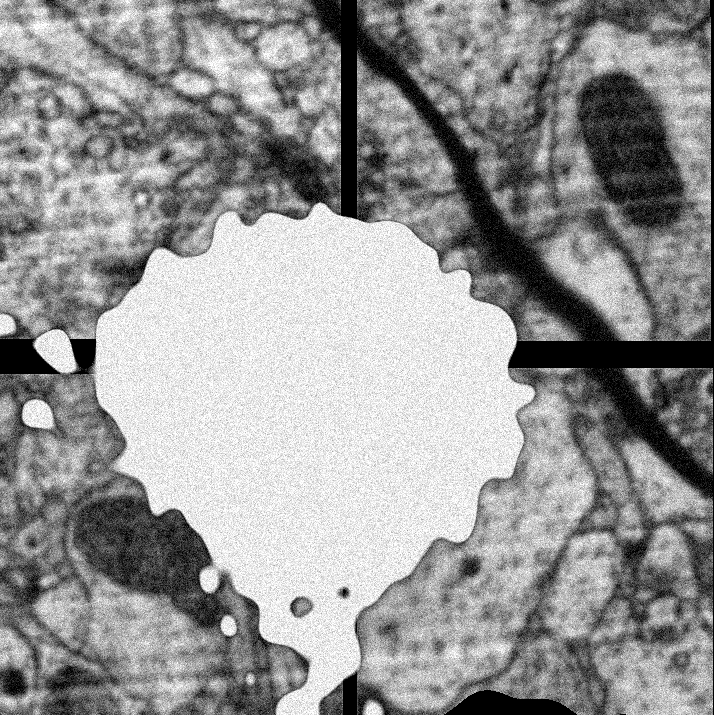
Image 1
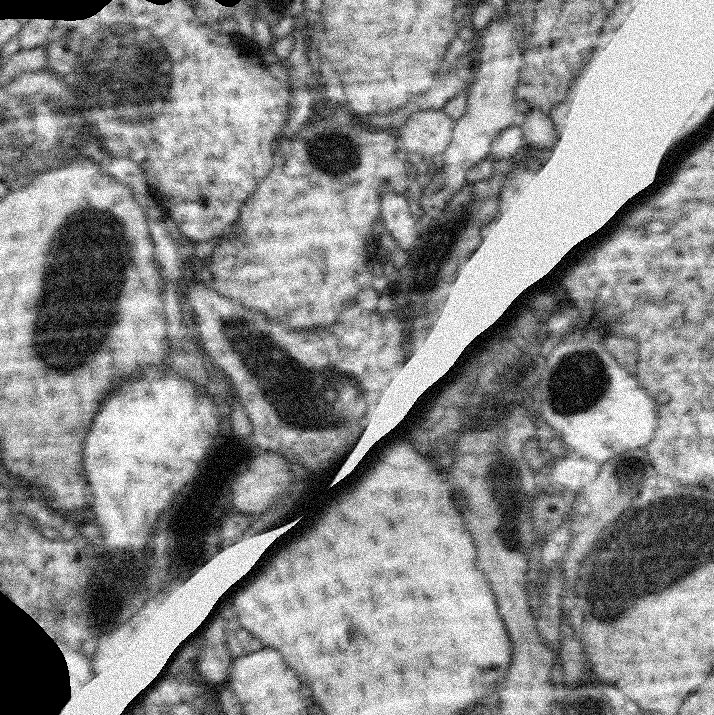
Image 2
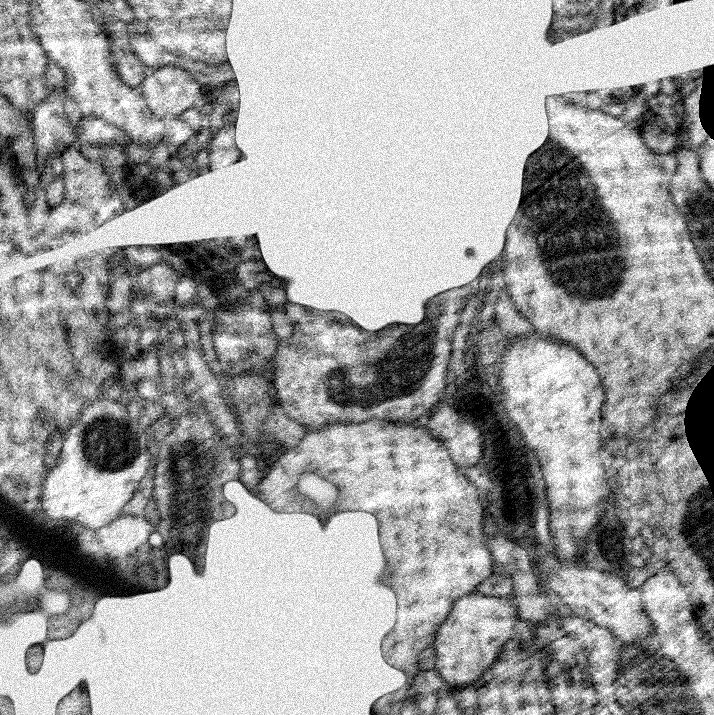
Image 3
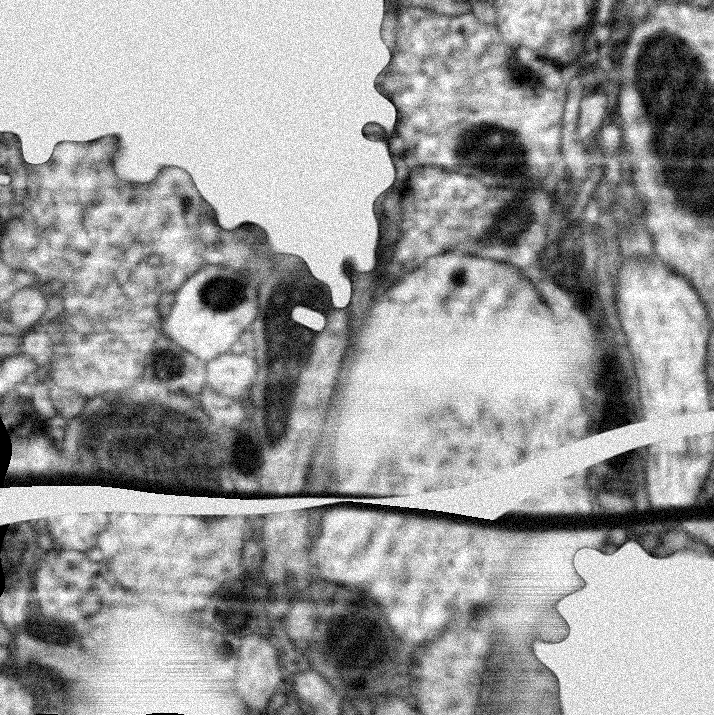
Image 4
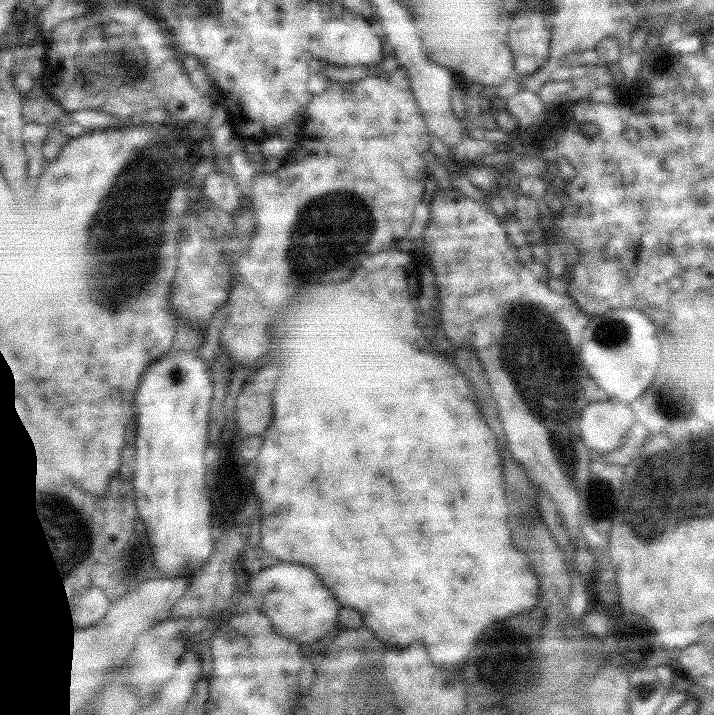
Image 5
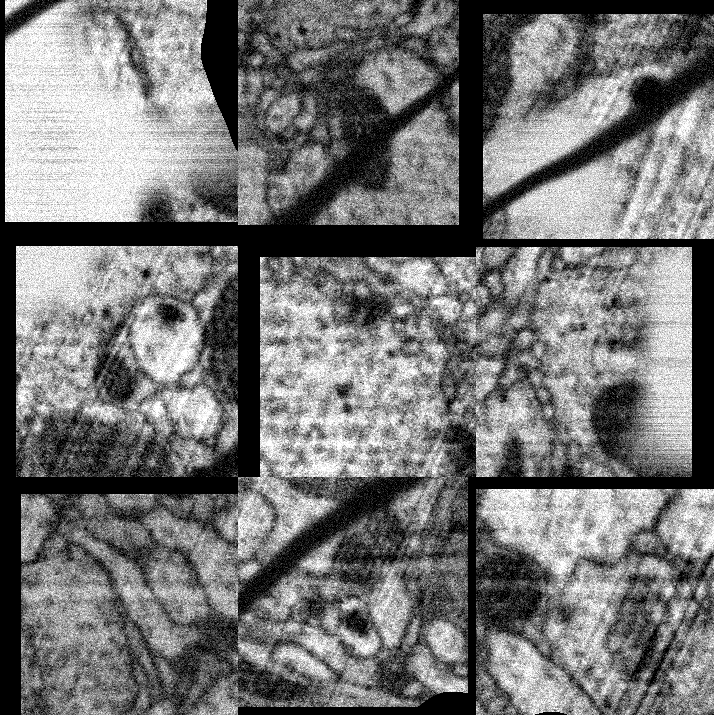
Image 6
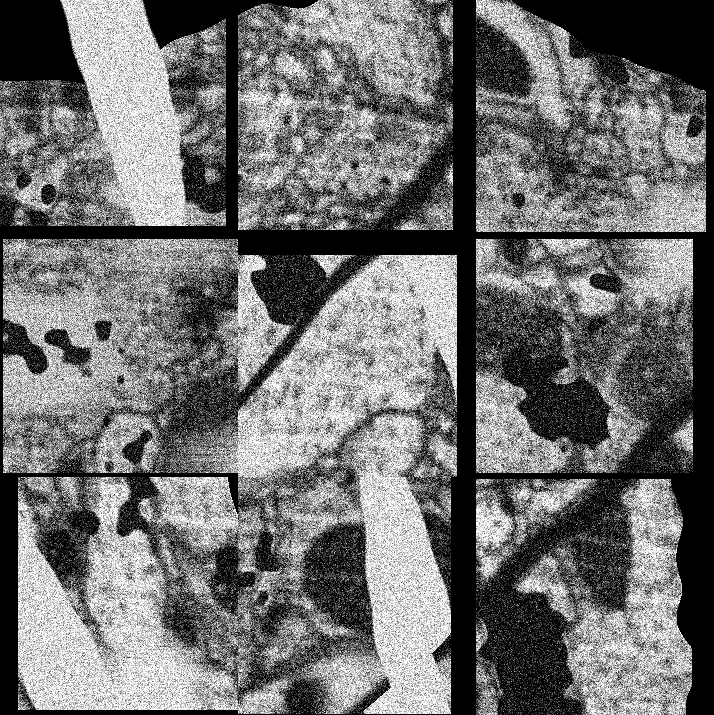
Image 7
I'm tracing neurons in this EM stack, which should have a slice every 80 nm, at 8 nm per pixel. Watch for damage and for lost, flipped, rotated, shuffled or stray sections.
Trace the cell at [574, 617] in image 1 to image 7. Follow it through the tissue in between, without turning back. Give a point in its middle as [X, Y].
[389, 447]

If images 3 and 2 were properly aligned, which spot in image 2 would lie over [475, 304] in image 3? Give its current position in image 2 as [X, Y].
[202, 347]

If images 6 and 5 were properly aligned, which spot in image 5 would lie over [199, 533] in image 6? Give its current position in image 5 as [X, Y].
[117, 617]

